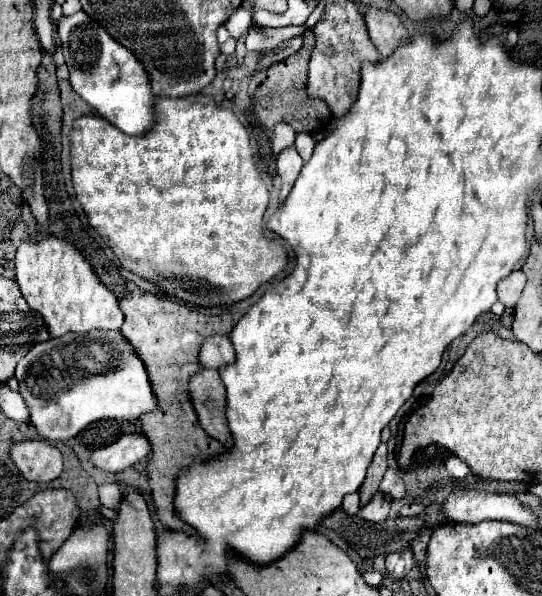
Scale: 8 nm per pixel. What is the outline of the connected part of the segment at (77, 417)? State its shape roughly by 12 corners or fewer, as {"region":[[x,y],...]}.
{"region":[[120,332],[36,344],[16,366],[30,424],[70,440],[156,408]]}

